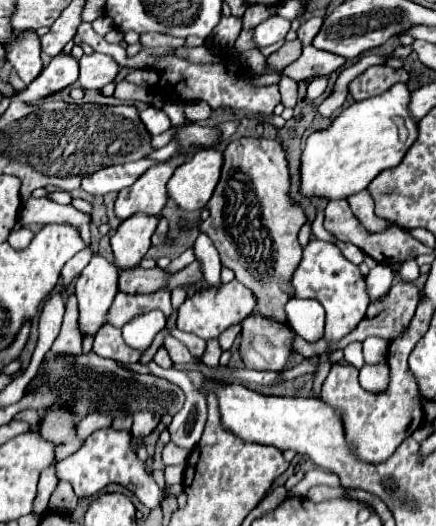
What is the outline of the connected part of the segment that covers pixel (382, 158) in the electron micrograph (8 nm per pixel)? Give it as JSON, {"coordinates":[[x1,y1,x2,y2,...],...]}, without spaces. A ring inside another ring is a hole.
{"coordinates":[[398,83,382,95,350,105,326,131,314,131,302,151,302,193,308,197,346,199,346,195,366,189,384,169,398,167,418,137,408,103,410,89,406,83]]}

